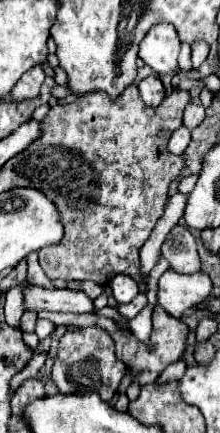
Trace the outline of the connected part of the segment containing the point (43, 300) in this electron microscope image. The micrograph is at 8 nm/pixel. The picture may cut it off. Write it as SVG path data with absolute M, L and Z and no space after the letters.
M26 287L24 289L24 311L62 311L62 313L90 313L94 309L92 299L88 299L82 291L72 289L40 289Z

